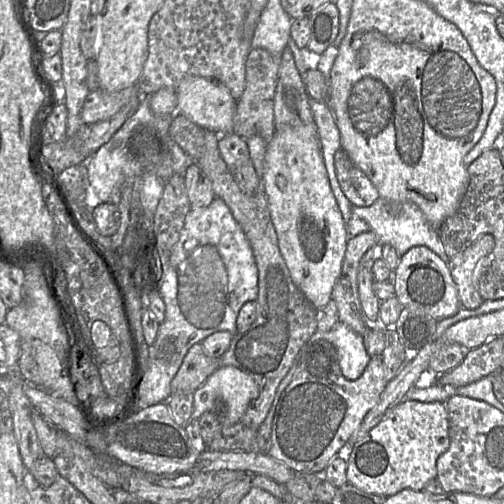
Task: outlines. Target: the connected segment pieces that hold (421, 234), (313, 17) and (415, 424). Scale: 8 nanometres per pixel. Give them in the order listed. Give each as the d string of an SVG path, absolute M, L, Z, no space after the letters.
M379 198L369 207L352 206L352 213L353 216L361 218L369 225L370 230L376 234L379 244L392 246L400 257L412 247L425 246L445 263L448 263L450 259L445 253L438 229L428 223L420 208L413 202L394 204Z
M331 1L308 16L311 35L307 49L322 55L334 42L339 31L339 11Z
M405 398L389 412L385 419L346 450L344 454L347 460L347 482L367 493L385 497L406 488L424 490L430 480L436 479L437 460L447 451L449 444L449 421L445 402L421 402Z

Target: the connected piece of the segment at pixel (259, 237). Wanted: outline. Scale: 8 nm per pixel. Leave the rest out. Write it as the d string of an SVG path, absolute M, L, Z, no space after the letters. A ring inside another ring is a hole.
M183 114L173 115L168 134L209 178L215 197L221 198L230 208L250 243L258 269L257 314L254 322L246 331L234 335L229 348L219 358L206 355L201 343L194 344L171 381L171 394L193 394L218 368L236 367L249 375L259 389L257 397L251 402L240 422L258 429L271 409L280 382L288 374L302 346L317 331L316 309L291 279L279 250L264 192L247 194L242 191L222 158L218 143L224 135L200 127Z

